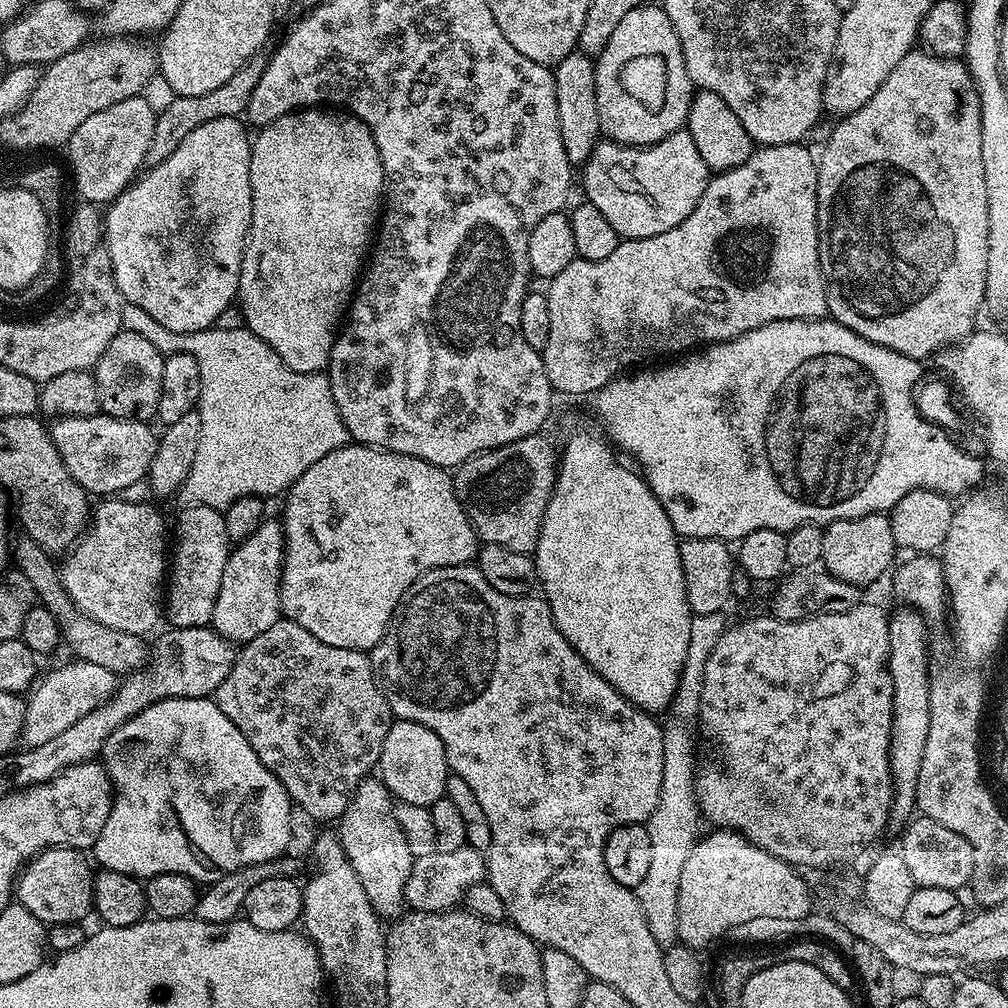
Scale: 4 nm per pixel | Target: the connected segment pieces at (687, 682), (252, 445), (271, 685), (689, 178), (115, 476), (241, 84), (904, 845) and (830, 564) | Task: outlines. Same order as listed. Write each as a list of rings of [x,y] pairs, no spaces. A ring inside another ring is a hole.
[[[723,611],[714,614],[698,614],[690,622],[690,646],[686,646],[686,662],[674,690],[674,698],[667,713],[668,721],[663,721],[664,749],[662,750],[662,772],[665,776],[664,811],[666,810],[666,834],[652,832],[650,867],[646,878],[634,890],[646,914],[650,934],[661,946],[671,946],[678,940],[678,882],[682,882],[682,866],[692,845],[701,835],[702,817],[696,803],[696,772],[692,770],[692,731],[698,728],[700,703],[702,702],[702,678],[706,670],[706,658],[710,650],[718,646],[726,627]]]
[[[125,303],[122,310],[122,322],[124,323],[123,331],[142,334],[142,338],[146,338],[146,342],[153,344],[159,352],[165,354],[185,352],[193,356],[198,362],[198,374],[202,378],[202,390],[200,391],[198,405],[198,411],[202,418],[202,435],[200,441],[198,441],[198,450],[194,453],[194,466],[190,466],[190,474],[186,478],[183,488],[178,493],[179,499],[188,500],[184,502],[189,505],[201,504],[202,506],[223,510],[229,508],[234,502],[238,502],[238,498],[243,496],[269,498],[268,496],[278,495],[277,497],[279,497],[281,493],[292,487],[294,481],[302,478],[302,474],[306,470],[310,470],[310,466],[314,466],[314,462],[318,462],[318,458],[326,458],[326,454],[343,448],[345,444],[349,443],[350,437],[346,426],[342,422],[342,414],[338,414],[338,406],[334,402],[334,394],[330,390],[330,382],[327,375],[324,372],[289,370],[286,362],[282,362],[282,358],[278,358],[275,350],[266,342],[262,342],[262,338],[258,338],[254,333],[249,332],[247,327],[242,327],[238,330],[222,330],[213,326],[203,328],[197,332],[175,332],[174,330],[166,330],[166,326],[162,326],[162,322],[154,322],[154,318],[150,318],[150,314],[146,314],[146,310],[142,310],[142,306],[134,306],[129,303]]]
[[[283,618],[276,620],[274,626],[270,626],[270,630],[262,630],[262,634],[258,634],[258,638],[254,638],[237,651],[234,666],[230,670],[230,674],[226,674],[226,682],[222,682],[222,686],[218,686],[218,690],[214,693],[214,699],[216,705],[222,710],[222,714],[226,714],[226,718],[230,718],[230,722],[234,722],[234,726],[238,726],[238,730],[242,730],[246,742],[250,742],[250,746],[254,746],[254,754],[258,754],[262,766],[266,766],[266,770],[273,772],[278,778],[278,782],[282,782],[293,805],[299,811],[301,808],[312,820],[339,821],[340,815],[352,800],[356,787],[371,773],[368,772],[371,768],[373,771],[379,765],[382,742],[386,742],[386,730],[390,730],[394,719],[384,692],[376,683],[376,671],[372,669],[372,662],[367,651],[358,648],[343,648],[342,646],[326,646],[326,642],[318,642],[318,638],[314,638],[314,634],[310,634],[310,630],[306,630],[298,622]]]
[[[687,130],[670,134],[662,138],[662,142],[650,144],[647,148],[632,148],[628,144],[601,139],[591,158],[583,164],[582,172],[587,203],[593,204],[605,216],[606,222],[614,226],[616,233],[626,240],[654,238],[666,234],[666,230],[674,230],[674,226],[678,226],[678,222],[686,219],[690,210],[698,206],[698,198],[702,198],[702,190],[706,190],[710,179],[710,170],[706,162],[702,162],[698,146],[694,146],[694,138],[690,138]]]
[[[103,414],[62,416],[51,421],[50,435],[66,470],[70,470],[70,478],[74,478],[74,482],[78,482],[78,486],[82,486],[85,492],[93,497],[112,498],[122,490],[126,490],[126,486],[134,486],[134,482],[147,477],[158,439],[157,433],[155,431],[152,433],[152,426],[151,423],[142,420],[123,420]]]
[[[258,51],[249,58],[246,66],[239,68],[227,82],[222,82],[222,86],[210,90],[210,94],[176,96],[174,102],[166,106],[166,110],[156,113],[154,138],[150,138],[150,150],[146,150],[144,168],[153,168],[166,158],[170,158],[170,154],[178,150],[178,145],[186,138],[186,134],[190,134],[190,130],[198,130],[198,126],[203,126],[205,122],[214,122],[214,118],[243,117],[248,111],[250,94],[254,94],[254,86],[258,86],[258,81],[266,70],[268,58],[267,51]]]
[[[917,815],[908,821],[902,829],[904,837],[900,840],[898,851],[900,857],[906,862],[906,867],[910,870],[910,878],[914,878],[917,888],[941,888],[956,892],[960,887],[967,885],[972,879],[972,871],[976,869],[976,849],[970,846],[962,834],[954,834],[954,830],[946,830],[942,822],[934,822],[934,818],[926,818]]]
[[[871,512],[849,520],[834,520],[831,524],[823,525],[823,529],[820,564],[823,571],[842,582],[857,586],[872,584],[884,571],[887,573],[897,559],[898,549],[885,513]]]

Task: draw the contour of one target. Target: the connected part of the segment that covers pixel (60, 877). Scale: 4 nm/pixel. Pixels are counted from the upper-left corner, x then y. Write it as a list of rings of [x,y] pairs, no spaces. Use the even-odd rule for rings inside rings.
[[[47,848],[44,852],[37,852],[24,865],[14,889],[15,899],[34,918],[38,918],[44,925],[80,924],[87,912],[93,911],[92,881],[94,868],[83,851],[78,848]]]

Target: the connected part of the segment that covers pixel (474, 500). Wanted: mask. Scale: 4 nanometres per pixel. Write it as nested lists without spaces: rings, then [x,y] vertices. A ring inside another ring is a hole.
[[[537,434],[480,452],[455,469],[452,485],[470,518],[477,541],[535,553],[542,518],[556,485],[557,467],[557,449],[552,449],[544,434]]]

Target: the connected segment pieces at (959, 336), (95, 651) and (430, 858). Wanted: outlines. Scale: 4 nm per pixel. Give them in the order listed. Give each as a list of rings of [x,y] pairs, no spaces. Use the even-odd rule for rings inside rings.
[[[913,50],[890,70],[890,78],[878,86],[878,94],[854,114],[843,117],[828,136],[824,149],[818,152],[818,250],[826,286],[828,316],[842,326],[854,330],[862,338],[878,346],[886,346],[903,356],[918,361],[932,358],[941,348],[955,346],[967,339],[977,327],[976,315],[985,307],[986,266],[988,265],[988,235],[990,210],[986,202],[986,170],[982,166],[982,120],[980,99],[968,66],[963,59],[934,56],[923,50]]]
[[[20,534],[20,537],[13,539],[10,544],[10,560],[13,565],[30,578],[30,586],[34,586],[36,599],[54,618],[60,627],[60,634],[63,643],[68,644],[72,651],[71,655],[77,660],[94,662],[94,666],[106,666],[106,670],[117,674],[136,672],[143,668],[146,663],[146,648],[144,652],[144,636],[126,634],[122,630],[114,630],[94,618],[90,618],[85,612],[76,609],[76,604],[68,597],[68,592],[60,582],[58,575],[57,561],[34,542],[34,538],[27,534]]]
[[[463,847],[449,852],[435,852],[415,857],[410,878],[404,887],[404,902],[414,912],[447,912],[463,901],[470,886],[481,883],[486,876],[486,856],[481,849]]]

